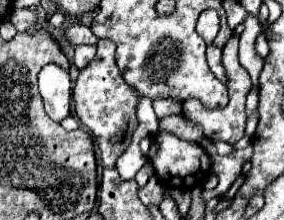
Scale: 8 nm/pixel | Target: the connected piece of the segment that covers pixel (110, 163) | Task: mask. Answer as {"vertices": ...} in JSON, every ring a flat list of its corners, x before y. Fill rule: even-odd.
{"vertices":[[99,40,95,58,89,62,87,68,79,72,79,78,73,88,73,100,75,100,75,114,93,134,101,150,103,168,113,168,117,158,129,146,131,134,137,128,137,116,135,116,137,92,129,84,125,84,115,64,115,44,111,40]]}

